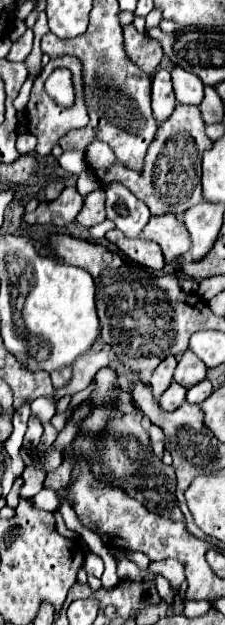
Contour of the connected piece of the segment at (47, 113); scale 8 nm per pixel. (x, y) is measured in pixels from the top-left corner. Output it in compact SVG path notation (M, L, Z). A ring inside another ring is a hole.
M71 55L59 57L59 61L57 61L57 59L51 59L51 61L43 67L43 71L39 73L39 77L37 77L35 83L33 83L31 99L29 99L29 103L27 103L25 111L23 111L23 115L25 115L25 121L27 121L27 129L39 139L39 143L37 143L37 147L35 147L35 153L37 153L37 155L49 155L51 149L53 149L55 145L59 145L59 139L61 139L65 133L69 133L71 129L85 127L85 125L89 123L89 111L87 111L85 93L83 93L83 63L81 63L81 59L71 57ZM59 65L61 65L61 67L69 67L71 73L73 73L73 77L75 77L75 95L77 95L75 111L65 111L65 109L59 107L51 97L47 97L45 91L43 91L45 79L47 79Z

